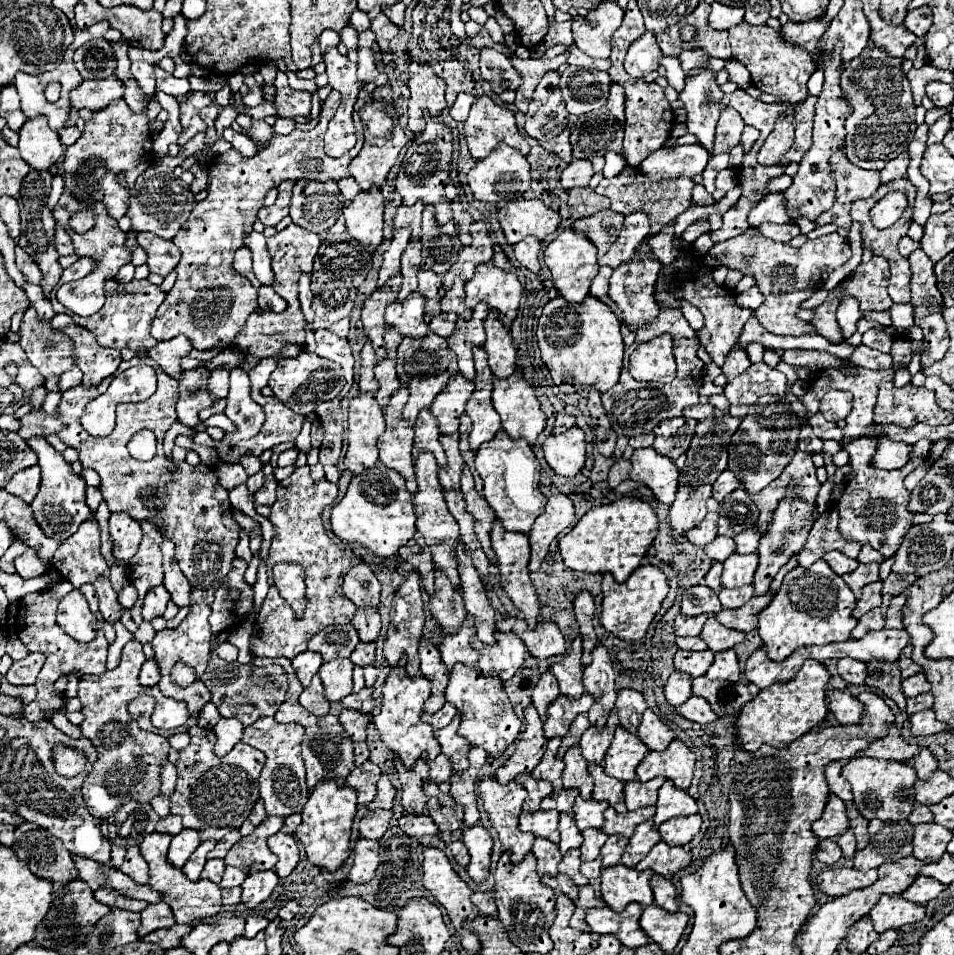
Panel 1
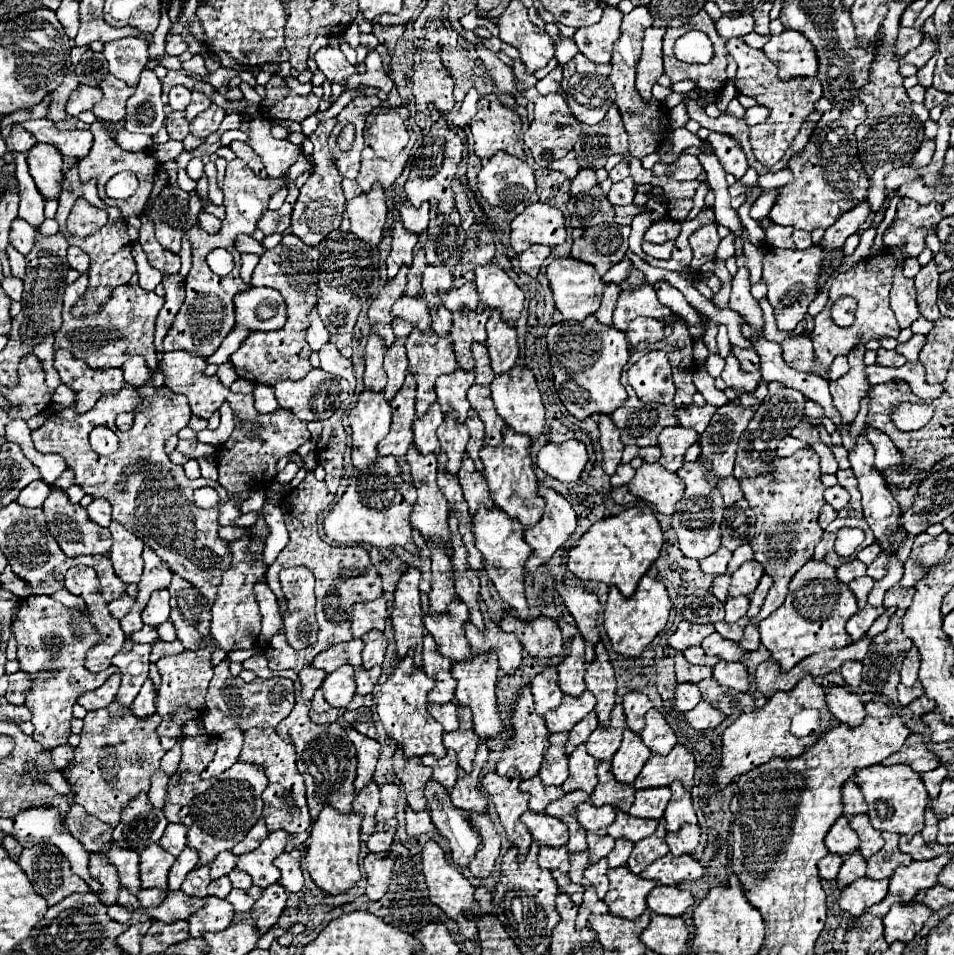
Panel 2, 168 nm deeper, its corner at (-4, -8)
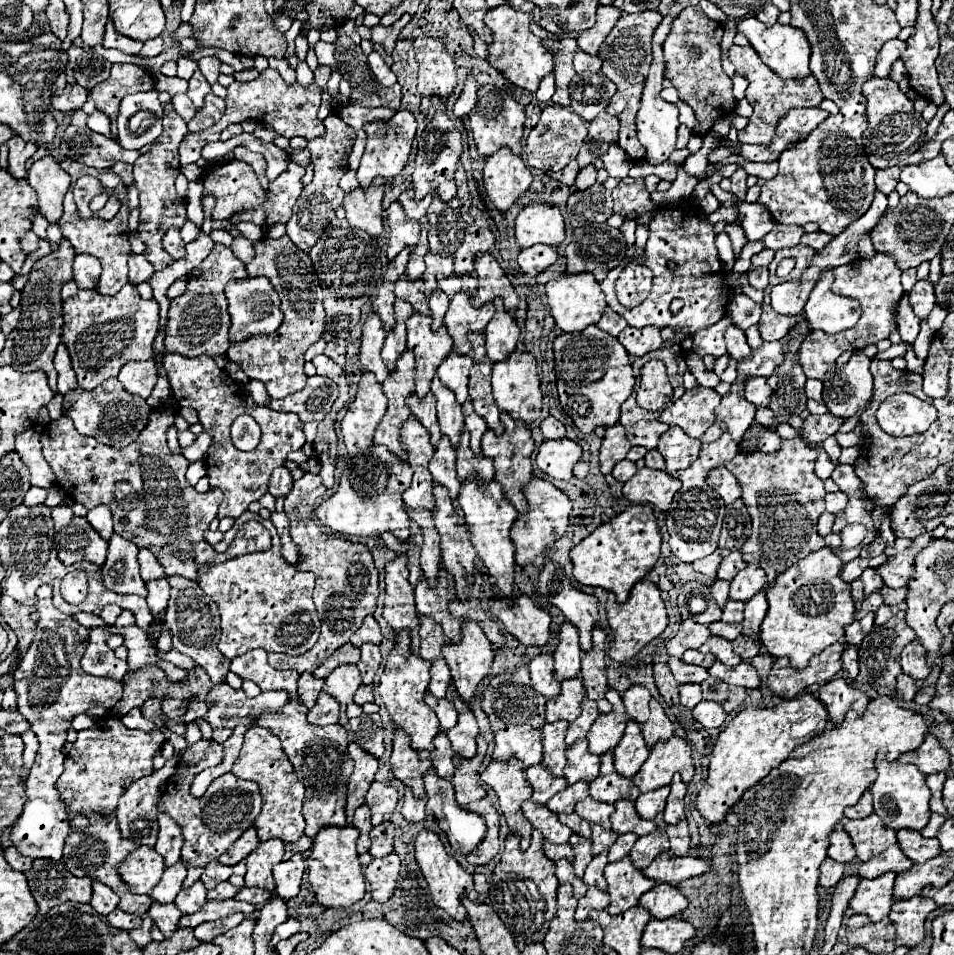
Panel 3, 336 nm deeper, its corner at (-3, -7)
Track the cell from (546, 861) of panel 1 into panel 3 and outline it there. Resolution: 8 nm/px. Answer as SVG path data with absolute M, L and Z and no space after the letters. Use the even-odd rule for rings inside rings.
M545 841L545 843L543 843L543 851L545 851L545 855L547 855L551 861L559 861L559 859L563 859L563 857L569 859L569 861L573 861L573 849L571 849L569 843L557 845L557 843Z

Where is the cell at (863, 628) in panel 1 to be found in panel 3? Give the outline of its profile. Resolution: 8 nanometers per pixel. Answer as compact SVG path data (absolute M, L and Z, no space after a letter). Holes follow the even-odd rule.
M905 602L897 605L896 607L885 607L888 605L883 604L875 613L874 627L884 625L893 615L899 610L906 610L907 605Z

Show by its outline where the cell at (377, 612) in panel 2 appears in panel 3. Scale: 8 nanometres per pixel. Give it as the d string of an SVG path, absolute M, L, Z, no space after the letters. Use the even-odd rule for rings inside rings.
M369 615L369 617L363 621L361 629L353 635L351 643L353 643L355 647L361 647L363 643L375 643L375 645L381 643L381 629L379 629L377 621L373 619L373 615Z

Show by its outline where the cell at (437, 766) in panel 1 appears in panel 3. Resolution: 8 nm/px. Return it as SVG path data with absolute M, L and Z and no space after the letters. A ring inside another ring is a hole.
M441 729L441 731L437 733L437 737L435 737L435 751L431 753L431 761L433 761L433 767L435 767L437 775L443 777L443 779L451 779L451 777L453 777L455 767L453 767L451 757L453 757L451 743L449 743L445 731Z

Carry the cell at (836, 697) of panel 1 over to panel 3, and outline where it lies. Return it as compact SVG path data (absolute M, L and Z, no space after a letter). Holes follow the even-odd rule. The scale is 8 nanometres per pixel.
M831 679L829 683L819 687L817 699L825 705L829 719L835 725L841 725L845 719L845 713L849 709L863 713L867 709L867 703L871 701L865 691L849 685L845 679Z

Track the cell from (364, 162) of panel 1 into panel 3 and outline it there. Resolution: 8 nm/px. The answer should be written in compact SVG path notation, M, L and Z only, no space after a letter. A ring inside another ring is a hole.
M403 113L403 117L405 117L405 123L387 121L387 123L367 123L363 127L367 133L367 147L361 157L361 165L357 169L357 179L363 189L367 189L377 175L389 179L389 177L395 177L405 167L409 153L411 153L411 141L415 137L417 123L413 119L409 119L405 113Z

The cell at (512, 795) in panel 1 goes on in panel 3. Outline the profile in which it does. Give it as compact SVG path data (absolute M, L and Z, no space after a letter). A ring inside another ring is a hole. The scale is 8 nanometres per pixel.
M519 759L509 761L491 761L481 773L481 781L493 787L499 797L501 811L507 819L507 825L513 833L521 835L521 849L529 847L531 841L531 823L525 819L521 805L531 797L531 785L525 779L525 767Z

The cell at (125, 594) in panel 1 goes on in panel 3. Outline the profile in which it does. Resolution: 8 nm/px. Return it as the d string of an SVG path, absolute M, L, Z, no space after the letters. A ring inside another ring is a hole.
M105 605L105 607L103 607L103 611L99 613L99 617L101 617L105 623L113 625L113 623L115 623L115 619L119 617L119 613L121 613L121 607L117 607L117 605Z

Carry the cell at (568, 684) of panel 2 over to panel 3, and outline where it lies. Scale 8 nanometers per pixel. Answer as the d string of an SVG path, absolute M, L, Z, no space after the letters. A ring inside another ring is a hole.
M565 621L559 629L559 643L555 647L555 679L573 679L581 671L581 647L579 647L579 633L577 629Z

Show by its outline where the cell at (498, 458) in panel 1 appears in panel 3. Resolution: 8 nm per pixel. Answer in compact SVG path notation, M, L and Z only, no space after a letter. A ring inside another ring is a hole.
M509 421L505 423L505 431L503 435L495 435L491 429L487 429L483 433L483 439L481 439L481 449L483 449L483 455L491 457L493 463L495 463L495 479L503 485L503 491L505 491L505 497L513 503L513 507L519 511L519 513L525 513L529 507L527 507L527 501L523 497L523 487L531 481L531 455L533 455L533 439L531 439L531 431L527 429L525 423L517 423L517 421Z

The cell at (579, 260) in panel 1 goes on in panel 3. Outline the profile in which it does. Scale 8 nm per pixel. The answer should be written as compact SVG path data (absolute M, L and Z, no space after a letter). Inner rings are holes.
M563 273L559 279L549 281L545 285L545 291L547 291L547 299L549 299L549 311L551 311L557 327L563 333L577 333L589 325L595 325L607 307L605 295L603 295L599 283L589 273L581 273L581 275Z

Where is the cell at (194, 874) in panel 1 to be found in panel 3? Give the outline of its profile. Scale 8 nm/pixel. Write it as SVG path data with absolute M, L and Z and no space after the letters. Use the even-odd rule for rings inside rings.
M197 881L193 887L181 889L173 903L183 915L191 915L191 913L197 913L205 905L205 901L207 901L207 889L201 881Z

